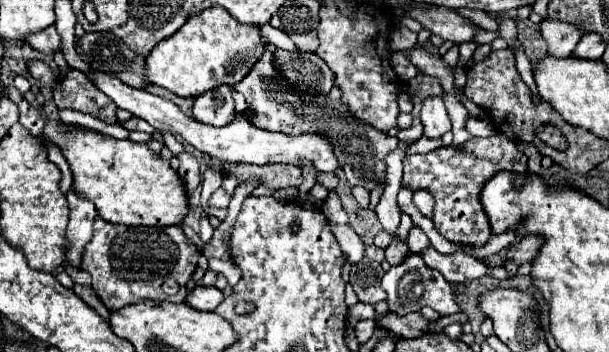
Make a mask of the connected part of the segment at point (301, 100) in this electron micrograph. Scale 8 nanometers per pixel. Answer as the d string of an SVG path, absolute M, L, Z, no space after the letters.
M265 52L263 58L251 68L251 72L233 86L241 92L251 108L251 124L269 132L283 132L291 136L299 134L319 134L333 146L337 162L347 176L351 186L365 186L373 190L379 182L385 182L385 156L397 148L399 140L385 132L375 130L369 124L363 124L355 118L349 106L343 100L331 100L327 94L309 94L293 90L287 80L273 66L273 52Z

